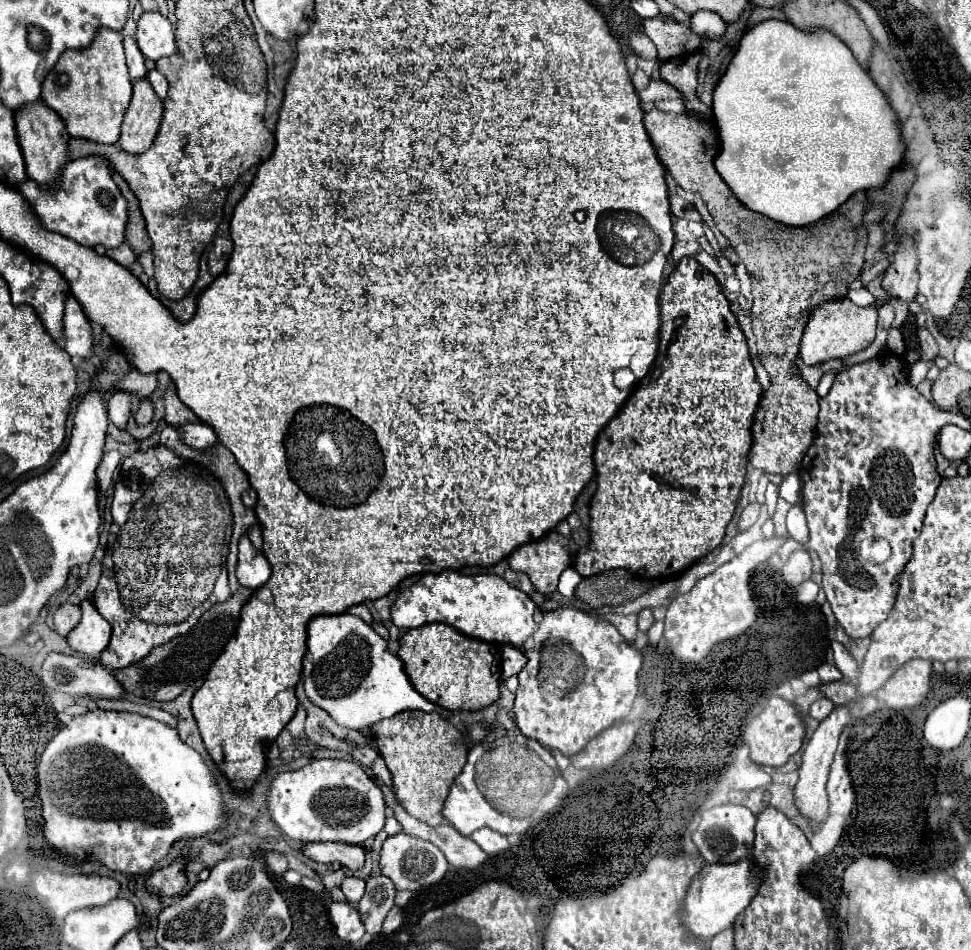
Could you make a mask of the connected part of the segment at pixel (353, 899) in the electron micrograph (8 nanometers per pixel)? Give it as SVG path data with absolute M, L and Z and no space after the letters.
M345 877L341 883L341 891L345 893L349 903L357 903L365 893L365 881L359 877Z

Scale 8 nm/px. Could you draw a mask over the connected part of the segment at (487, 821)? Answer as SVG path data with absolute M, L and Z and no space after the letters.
M479 743L475 747L471 747L467 763L463 767L463 771L457 775L457 779L451 785L449 797L443 805L443 817L461 833L461 835L471 835L473 831L481 829L481 827L489 827L493 831L499 831L503 835L511 835L511 833L525 833L531 825L531 821L517 821L517 817L509 817L509 813L501 813L501 809L493 809L493 805L489 805L489 801L485 801L485 797L481 797L481 789L477 789L477 781L473 781L473 765L477 765L477 761L481 761L481 753L485 753L485 743Z

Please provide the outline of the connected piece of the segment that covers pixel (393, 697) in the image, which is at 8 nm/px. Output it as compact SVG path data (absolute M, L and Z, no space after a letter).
M351 613L341 615L319 615L309 621L307 625L307 653L303 657L303 681L305 681L305 695L311 703L325 709L339 725L351 729L367 729L373 723L393 717L405 709L421 709L421 711L437 711L439 715L447 717L447 711L439 705L427 701L409 681L403 661L391 653L389 643L381 639L361 617Z

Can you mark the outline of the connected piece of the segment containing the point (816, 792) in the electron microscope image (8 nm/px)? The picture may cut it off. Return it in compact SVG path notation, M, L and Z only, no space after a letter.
M837 705L831 715L827 719L823 719L817 727L817 731L811 735L807 749L803 753L803 761L799 767L799 781L795 785L795 799L799 799L801 805L801 813L805 817L809 817L811 821L821 821L823 817L827 817L827 791L825 791L825 783L827 783L827 775L829 775L829 765L833 763L833 753L837 751L837 741L841 731L845 729L847 723L851 723L851 711L847 705Z

